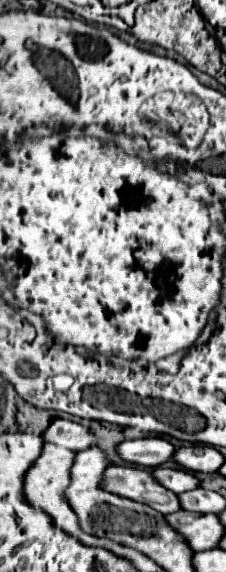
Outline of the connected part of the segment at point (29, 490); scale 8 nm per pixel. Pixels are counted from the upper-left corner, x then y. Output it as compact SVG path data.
M45 444L45 448L41 450L39 458L33 462L33 466L25 472L25 484L23 484L23 498L29 506L43 510L49 518L51 524L55 524L57 528L61 528L63 532L75 536L81 544L85 546L93 546L95 544L95 536L79 536L79 528L77 528L77 520L73 520L73 512L69 512L69 508L65 508L65 500L61 500L61 488L65 488L65 472L69 470L69 460L73 460L73 450L65 450L65 448L57 448L53 444Z

